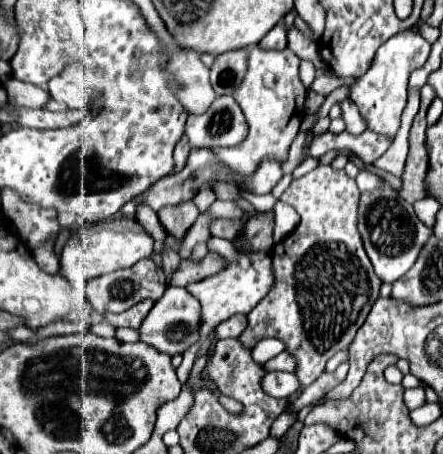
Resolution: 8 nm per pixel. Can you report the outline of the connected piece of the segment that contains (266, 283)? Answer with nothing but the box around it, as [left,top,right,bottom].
[177,237,273,381]

